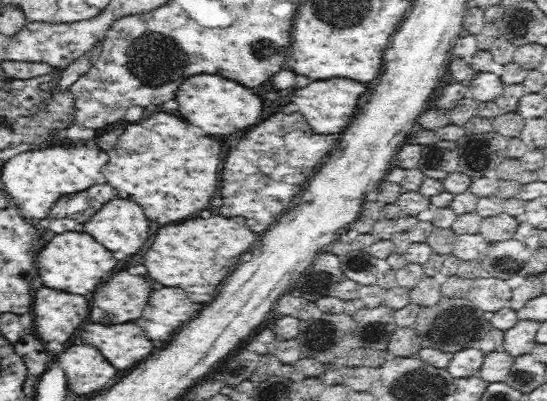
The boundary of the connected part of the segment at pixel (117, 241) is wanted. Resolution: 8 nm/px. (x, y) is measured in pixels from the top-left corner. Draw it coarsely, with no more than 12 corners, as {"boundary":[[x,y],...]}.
{"boundary":[[117,198],[85,224],[111,252],[137,254],[147,240],[139,204]]}

